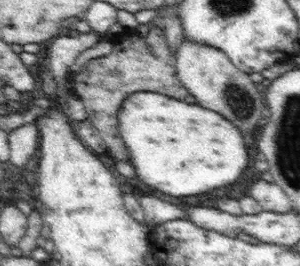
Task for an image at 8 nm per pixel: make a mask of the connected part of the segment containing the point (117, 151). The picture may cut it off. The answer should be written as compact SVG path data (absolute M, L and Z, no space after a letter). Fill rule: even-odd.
M159 23L152 25L145 37L140 36L136 29L127 28L120 34L109 35L109 40L113 45L112 52L107 56L89 60L85 69L73 76L73 90L87 110L87 119L97 129L103 141L101 150L117 160L129 161L128 151L123 147L118 128L117 111L121 109L119 101L135 91L153 91L175 99L183 99L187 91L177 79L174 52L169 51L164 28ZM161 65L163 65L163 73L155 73L161 69Z

